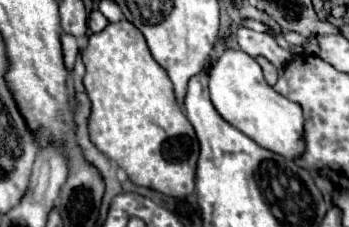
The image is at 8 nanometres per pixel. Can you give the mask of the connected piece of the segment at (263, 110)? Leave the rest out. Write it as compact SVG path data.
M226 48L220 58L210 62L208 78L210 78L210 100L226 122L244 132L262 148L272 150L284 158L296 158L298 154L302 154L304 150L302 108L296 102L286 100L284 96L274 92L272 86L266 84L262 68L254 58L250 58L242 50Z

